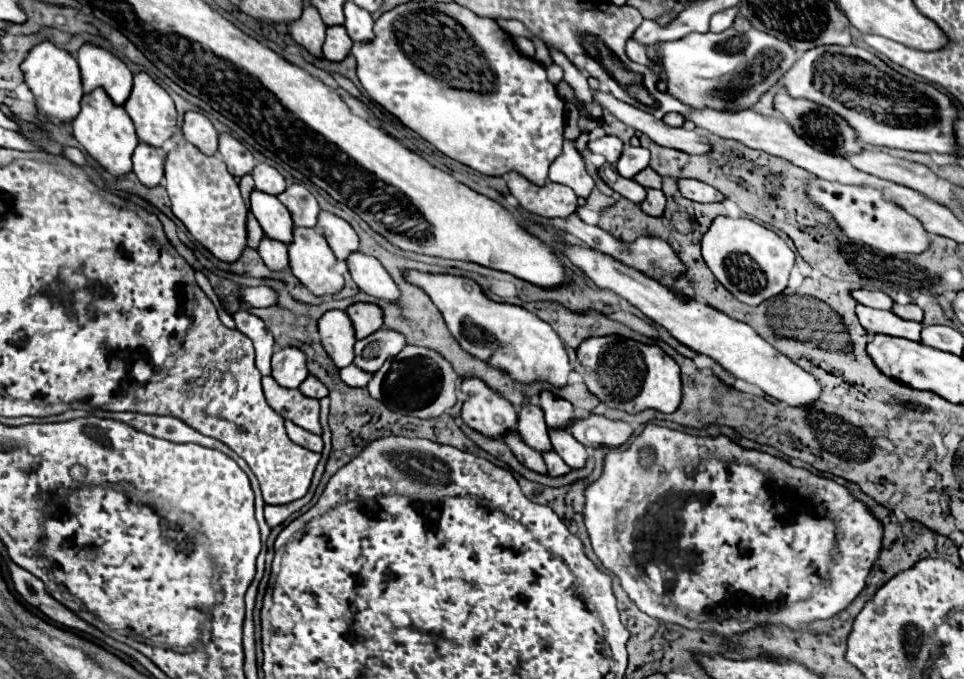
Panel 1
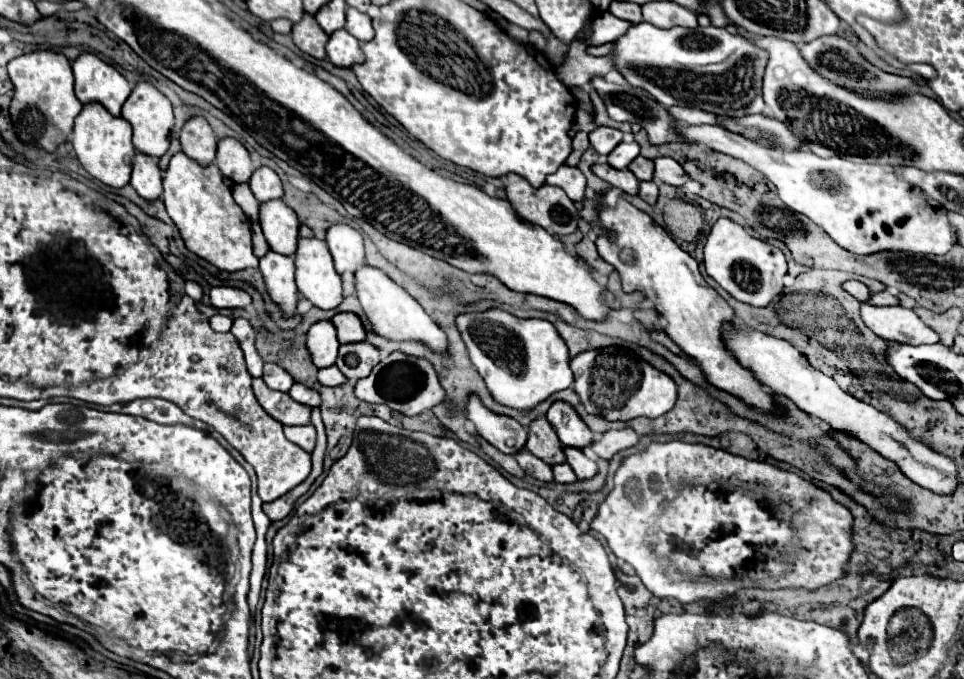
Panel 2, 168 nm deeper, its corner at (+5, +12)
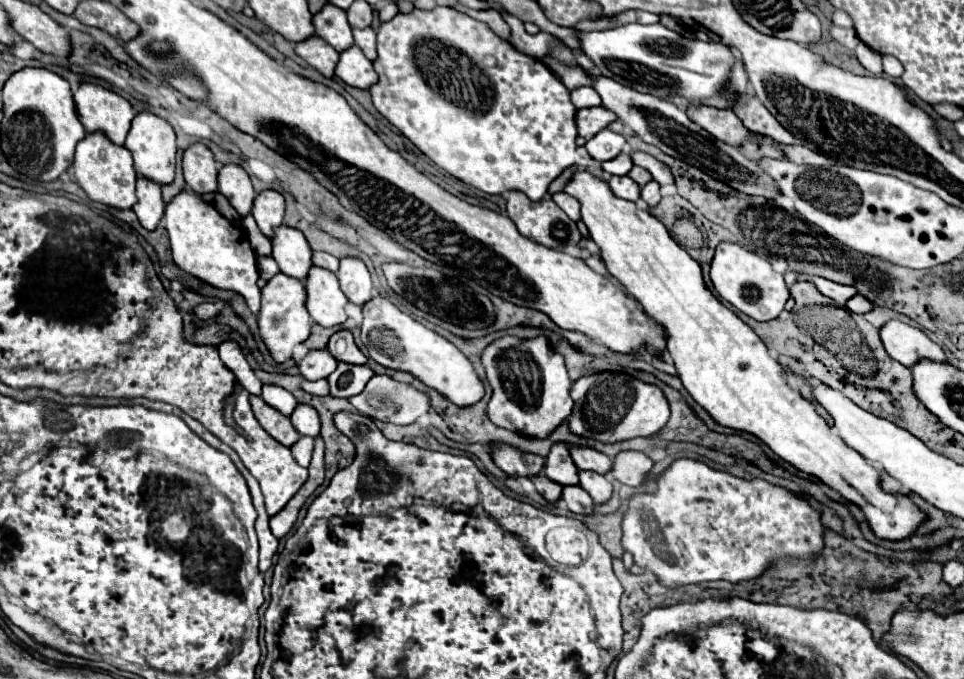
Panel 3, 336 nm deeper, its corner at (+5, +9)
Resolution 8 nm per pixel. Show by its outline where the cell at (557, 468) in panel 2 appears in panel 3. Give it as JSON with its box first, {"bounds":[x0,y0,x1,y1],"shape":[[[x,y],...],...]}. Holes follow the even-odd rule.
{"bounds":[562,487,594,515],"shape":[[[566,487],[562,491],[562,499],[564,499],[568,511],[572,511],[572,513],[582,513],[582,515],[594,513],[594,501],[582,487]]]}

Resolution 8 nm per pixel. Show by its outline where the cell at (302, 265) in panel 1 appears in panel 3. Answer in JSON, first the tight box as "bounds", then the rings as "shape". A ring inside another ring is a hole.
{"bounds":[306,267,348,327],"shape":[[[312,267],[306,279],[306,291],[308,291],[306,307],[316,325],[336,327],[348,319],[346,315],[348,299],[342,295],[342,289],[334,273],[320,267]]]}

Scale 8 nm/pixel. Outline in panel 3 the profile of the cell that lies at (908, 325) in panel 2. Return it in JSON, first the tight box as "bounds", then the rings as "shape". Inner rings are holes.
{"bounds":[880,319,946,369],"shape":[[[898,319],[888,321],[880,329],[880,339],[892,359],[912,369],[920,359],[930,359],[936,363],[946,363],[946,355],[928,335],[912,325],[906,325]]]}

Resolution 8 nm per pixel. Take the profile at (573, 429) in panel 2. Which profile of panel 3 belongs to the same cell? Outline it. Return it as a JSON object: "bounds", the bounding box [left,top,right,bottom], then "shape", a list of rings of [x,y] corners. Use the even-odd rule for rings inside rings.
{"bounds":[570,447,612,475],"shape":[[[570,447],[570,455],[580,471],[594,471],[602,475],[612,471],[612,459],[590,447]]]}

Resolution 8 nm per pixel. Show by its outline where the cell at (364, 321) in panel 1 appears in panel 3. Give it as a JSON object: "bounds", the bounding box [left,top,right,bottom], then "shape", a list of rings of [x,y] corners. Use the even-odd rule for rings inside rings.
{"bounds":[328,331,368,365],"shape":[[[338,331],[336,335],[332,335],[332,339],[328,343],[328,351],[336,361],[344,361],[350,365],[366,365],[366,361],[368,361],[362,355],[362,351],[356,347],[350,331]]]}

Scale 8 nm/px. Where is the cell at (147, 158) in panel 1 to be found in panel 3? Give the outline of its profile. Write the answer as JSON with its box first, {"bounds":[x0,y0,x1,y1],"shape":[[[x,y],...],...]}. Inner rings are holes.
{"bounds":[134,179,164,231],"shape":[[[138,179],[136,197],[138,197],[138,203],[134,205],[134,213],[140,225],[146,231],[154,231],[160,225],[164,215],[164,201],[160,195],[160,187],[156,187],[154,183],[148,183],[148,179]]]}

